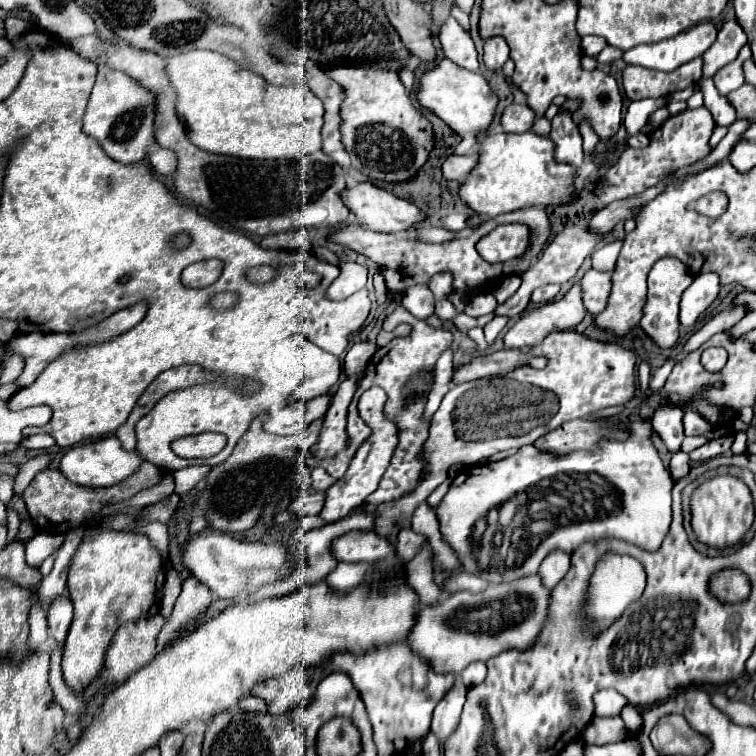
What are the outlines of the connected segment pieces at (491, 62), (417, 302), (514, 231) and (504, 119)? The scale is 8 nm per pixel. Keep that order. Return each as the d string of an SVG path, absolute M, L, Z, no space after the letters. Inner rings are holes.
M497 37L497 39L489 39L483 47L483 65L493 71L493 73L499 73L503 63L509 59L509 47L507 43Z
M413 285L405 291L405 299L401 301L417 319L427 319L433 315L433 293L427 285Z
M523 223L513 225L499 225L489 235L477 241L477 253L487 263L505 263L519 257L529 239L529 227Z
M511 103L505 107L505 111L501 115L501 125L507 133L525 133L533 125L533 119L535 119L535 115L527 105Z

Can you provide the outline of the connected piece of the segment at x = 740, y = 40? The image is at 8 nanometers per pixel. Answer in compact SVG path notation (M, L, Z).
M735 19L723 23L715 43L703 55L705 65L703 65L701 81L711 79L721 67L725 67L733 59L737 59L737 53L745 45L745 41L747 41L747 35L745 35L745 31L741 29L741 25Z

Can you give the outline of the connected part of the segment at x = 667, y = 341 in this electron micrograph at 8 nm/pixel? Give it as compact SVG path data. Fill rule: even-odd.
M673 257L659 259L649 271L649 279L647 279L649 291L647 291L647 303L643 307L641 327L661 349L671 349L679 339L679 301L683 291L693 283L693 279L695 277L691 275L689 269L685 269L685 263Z

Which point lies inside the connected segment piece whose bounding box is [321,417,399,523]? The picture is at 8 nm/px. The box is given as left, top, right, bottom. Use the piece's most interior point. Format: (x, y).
(369, 464)

